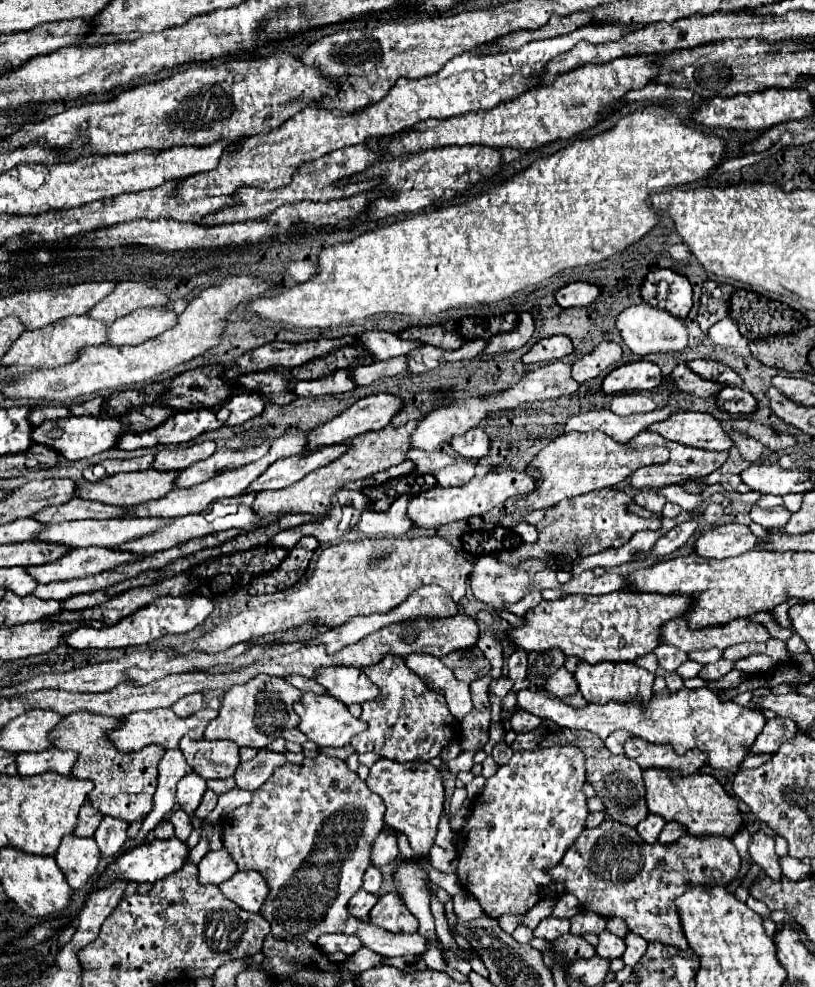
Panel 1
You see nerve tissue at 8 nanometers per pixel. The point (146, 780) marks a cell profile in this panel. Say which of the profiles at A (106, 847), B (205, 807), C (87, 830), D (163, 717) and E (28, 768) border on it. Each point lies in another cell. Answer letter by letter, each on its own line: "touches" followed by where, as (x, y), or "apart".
A: touches (117, 818)
B: apart
C: touches (95, 808)
D: touches (131, 751)
E: touches (68, 750)

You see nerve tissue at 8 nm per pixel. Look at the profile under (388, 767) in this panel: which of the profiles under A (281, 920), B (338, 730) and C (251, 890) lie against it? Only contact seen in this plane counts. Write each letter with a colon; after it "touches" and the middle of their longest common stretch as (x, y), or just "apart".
A: touches (379, 796)
B: apart
C: apart

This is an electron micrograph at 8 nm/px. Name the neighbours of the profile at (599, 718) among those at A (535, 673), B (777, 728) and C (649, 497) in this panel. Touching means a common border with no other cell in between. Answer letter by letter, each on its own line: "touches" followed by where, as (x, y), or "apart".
A: touches (538, 692)
B: touches (757, 736)
C: apart

